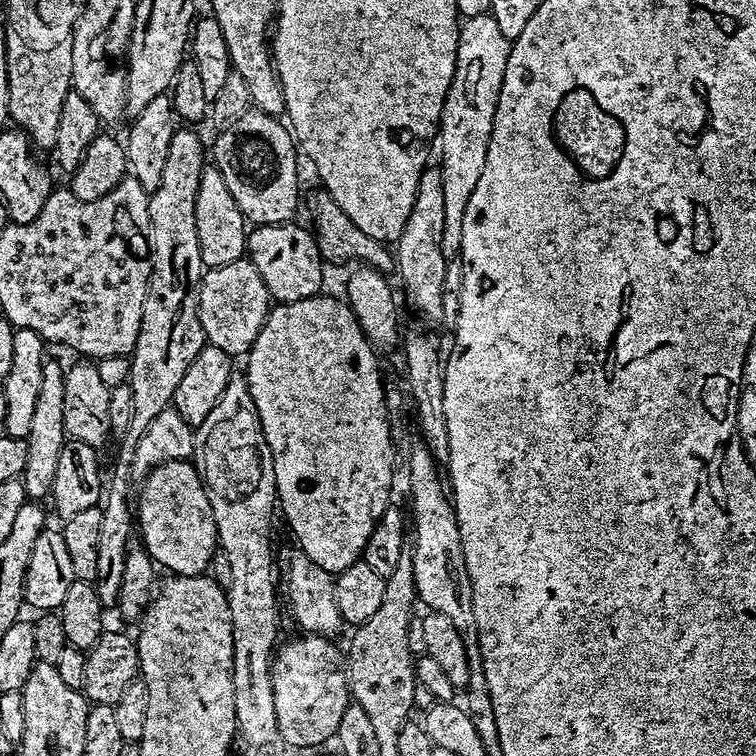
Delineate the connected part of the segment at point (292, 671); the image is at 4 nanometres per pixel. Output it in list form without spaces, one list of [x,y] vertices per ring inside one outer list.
[[[304,634],[275,651],[272,662],[272,690],[275,717],[282,738],[289,747],[299,750],[318,746],[332,740],[351,703],[344,656],[333,639],[315,634]]]

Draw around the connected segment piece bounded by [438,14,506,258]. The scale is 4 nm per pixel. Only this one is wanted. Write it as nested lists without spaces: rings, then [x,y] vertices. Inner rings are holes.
[[[491,14],[469,16],[461,23],[458,38],[458,54],[455,60],[454,78],[443,102],[438,129],[440,161],[443,174],[442,192],[446,199],[446,226],[442,230],[442,254],[452,258],[460,251],[462,242],[462,214],[466,214],[466,202],[478,184],[478,174],[486,162],[486,150],[492,133],[492,119],[496,113],[498,94],[502,90],[506,41],[498,22]]]

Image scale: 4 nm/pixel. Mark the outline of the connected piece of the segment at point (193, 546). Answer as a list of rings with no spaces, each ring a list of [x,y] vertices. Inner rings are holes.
[[[160,488],[154,496],[137,495],[136,524],[138,534],[142,536],[142,546],[147,550],[153,563],[168,569],[169,573],[180,576],[199,576],[207,570],[207,566],[216,554],[218,546],[216,520],[209,499],[205,496],[204,488]]]

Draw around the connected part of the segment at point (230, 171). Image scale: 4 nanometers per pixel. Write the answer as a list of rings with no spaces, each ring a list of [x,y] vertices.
[[[249,110],[244,112],[237,120],[231,121],[216,136],[212,148],[210,144],[210,156],[214,159],[214,166],[222,174],[226,182],[226,190],[234,194],[234,202],[238,202],[238,210],[242,210],[245,221],[253,225],[262,224],[286,224],[293,219],[296,207],[301,207],[302,192],[300,196],[300,180],[296,177],[296,156],[298,148],[294,143],[294,137],[287,127],[275,116]]]

